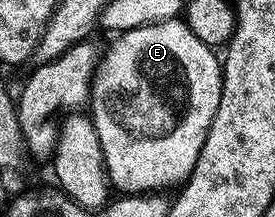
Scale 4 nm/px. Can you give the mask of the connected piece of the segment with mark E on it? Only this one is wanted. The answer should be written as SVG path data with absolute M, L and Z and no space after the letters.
M169 20L166 22L151 22L138 28L130 28L117 33L116 38L108 46L108 51L103 51L102 57L96 64L96 75L92 78L92 92L90 95L90 117L94 128L98 132L98 140L102 144L104 167L108 169L108 181L128 196L140 196L145 192L164 192L167 186L179 187L187 182L192 174L194 164L202 152L202 144L208 135L210 124L216 115L220 103L220 83L222 81L222 62L217 51L207 46L194 32L190 32L188 23L183 20Z

